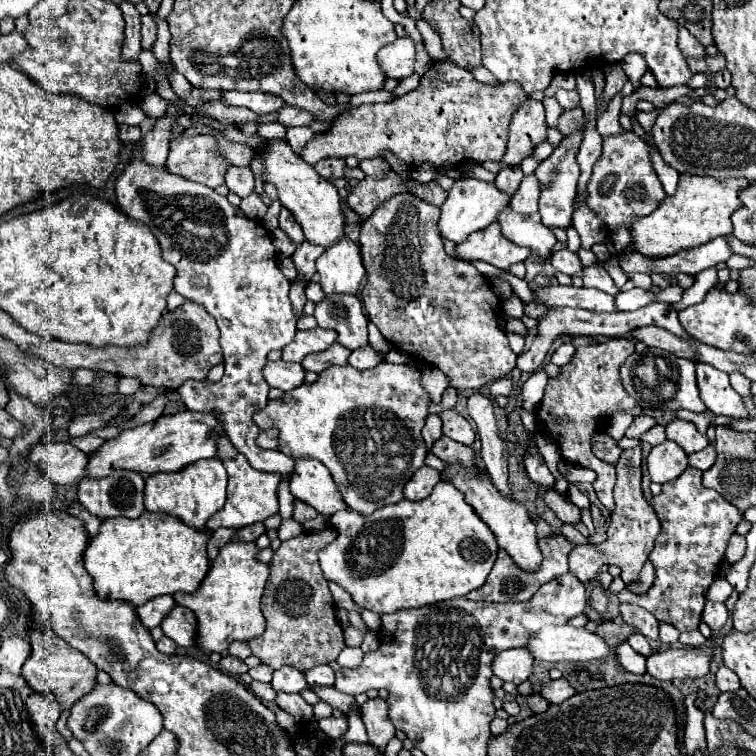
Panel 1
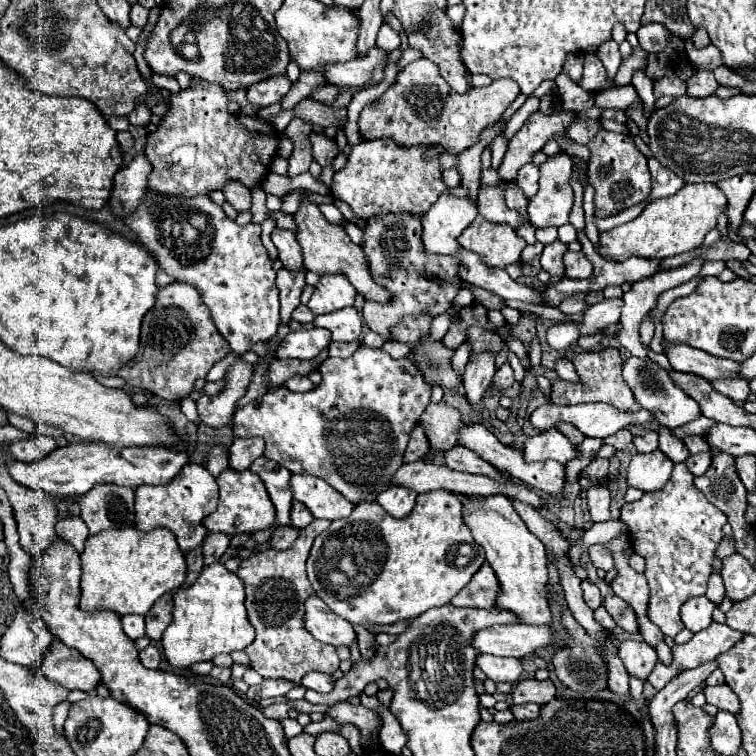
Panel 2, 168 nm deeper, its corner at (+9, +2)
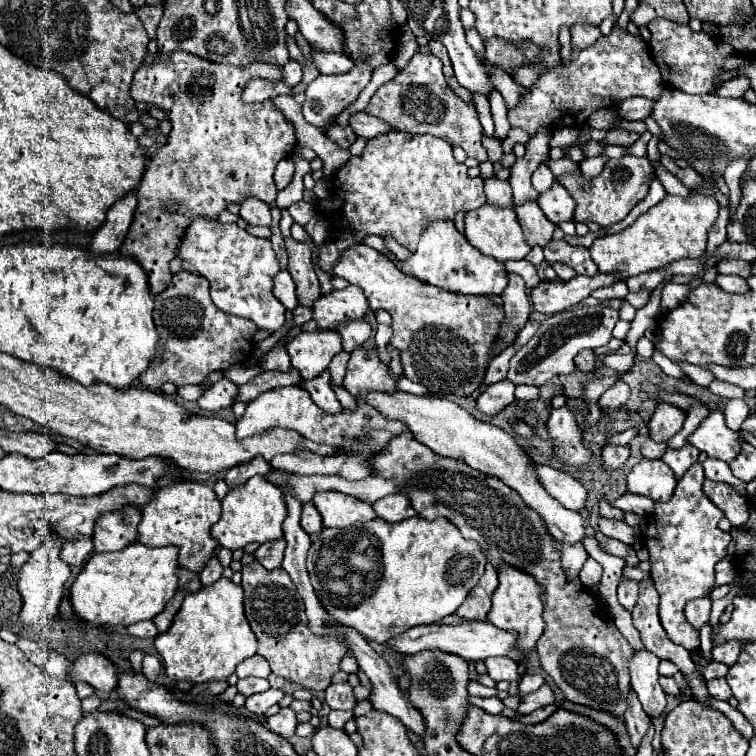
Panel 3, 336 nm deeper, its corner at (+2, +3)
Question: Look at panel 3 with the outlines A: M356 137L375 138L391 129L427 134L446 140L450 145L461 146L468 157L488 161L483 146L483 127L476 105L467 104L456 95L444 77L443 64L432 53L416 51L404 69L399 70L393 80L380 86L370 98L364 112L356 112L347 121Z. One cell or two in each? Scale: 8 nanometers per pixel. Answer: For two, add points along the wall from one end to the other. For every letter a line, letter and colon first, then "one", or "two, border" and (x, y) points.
A: two, border (364, 111), (379, 117), (390, 129)

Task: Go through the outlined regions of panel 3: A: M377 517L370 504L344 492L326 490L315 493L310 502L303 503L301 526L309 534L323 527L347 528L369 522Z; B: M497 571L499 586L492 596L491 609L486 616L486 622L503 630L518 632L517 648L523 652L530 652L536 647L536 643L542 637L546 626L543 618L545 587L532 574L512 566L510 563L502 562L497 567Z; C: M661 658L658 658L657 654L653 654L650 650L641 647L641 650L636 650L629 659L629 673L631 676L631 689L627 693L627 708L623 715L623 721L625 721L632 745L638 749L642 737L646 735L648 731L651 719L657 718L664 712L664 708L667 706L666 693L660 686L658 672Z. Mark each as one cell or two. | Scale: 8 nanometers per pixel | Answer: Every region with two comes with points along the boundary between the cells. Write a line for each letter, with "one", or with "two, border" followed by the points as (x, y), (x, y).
A: two, border (311, 501), (321, 517), (323, 526)
B: one
C: two, border (631, 689), (635, 691), (641, 707), (650, 719)

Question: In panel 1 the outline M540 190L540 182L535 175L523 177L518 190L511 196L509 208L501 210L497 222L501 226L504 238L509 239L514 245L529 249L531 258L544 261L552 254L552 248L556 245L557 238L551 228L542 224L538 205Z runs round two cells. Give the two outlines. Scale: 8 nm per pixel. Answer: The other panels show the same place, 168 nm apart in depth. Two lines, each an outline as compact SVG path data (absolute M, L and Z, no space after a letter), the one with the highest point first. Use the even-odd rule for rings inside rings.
M535 175L523 177L518 190L511 196L509 208L513 213L533 215L539 212L540 182Z
M506 208L501 210L497 222L501 226L504 238L514 245L529 249L531 258L544 261L552 254L557 238L551 228L542 224L539 212L522 215Z

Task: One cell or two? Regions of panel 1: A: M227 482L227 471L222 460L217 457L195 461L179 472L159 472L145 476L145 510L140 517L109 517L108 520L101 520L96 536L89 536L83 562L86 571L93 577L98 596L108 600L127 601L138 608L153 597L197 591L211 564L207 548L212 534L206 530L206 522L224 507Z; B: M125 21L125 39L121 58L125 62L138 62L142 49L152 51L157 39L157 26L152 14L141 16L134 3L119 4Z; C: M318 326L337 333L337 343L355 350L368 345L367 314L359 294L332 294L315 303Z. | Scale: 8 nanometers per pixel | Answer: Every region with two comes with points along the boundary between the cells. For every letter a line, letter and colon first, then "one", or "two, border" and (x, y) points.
A: two, border (145, 510), (172, 514), (190, 526), (205, 530)
B: two, border (141, 16), (140, 45), (142, 48)
C: one

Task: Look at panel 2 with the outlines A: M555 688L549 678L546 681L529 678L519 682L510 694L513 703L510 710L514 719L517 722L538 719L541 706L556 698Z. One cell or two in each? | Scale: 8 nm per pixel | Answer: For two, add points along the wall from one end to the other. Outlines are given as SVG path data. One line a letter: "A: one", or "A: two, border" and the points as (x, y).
A: two, border (513, 704), (536, 702), (540, 706)

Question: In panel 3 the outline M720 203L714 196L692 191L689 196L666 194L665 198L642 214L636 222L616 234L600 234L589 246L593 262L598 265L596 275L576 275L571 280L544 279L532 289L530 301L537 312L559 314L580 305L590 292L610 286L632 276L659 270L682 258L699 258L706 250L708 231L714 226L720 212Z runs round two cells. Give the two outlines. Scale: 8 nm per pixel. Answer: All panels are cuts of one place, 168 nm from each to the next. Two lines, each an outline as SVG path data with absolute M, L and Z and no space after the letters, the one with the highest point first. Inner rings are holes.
M692 191L689 196L666 194L665 198L642 214L636 222L616 234L600 234L589 246L599 273L619 273L623 279L659 270L682 258L699 258L706 250L708 231L714 226L720 212L720 203L714 196Z
M597 273L596 275L576 275L571 280L544 279L532 289L530 301L537 312L547 315L559 314L570 307L580 305L590 296L590 292L623 281L619 273Z

